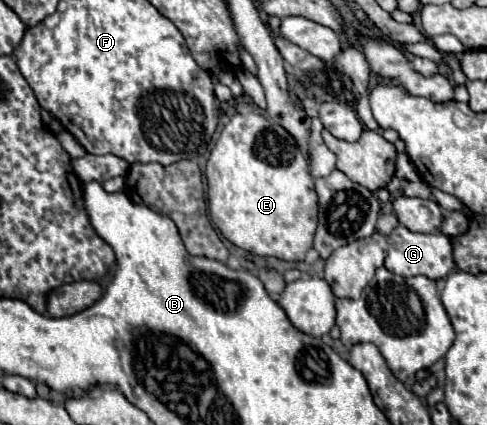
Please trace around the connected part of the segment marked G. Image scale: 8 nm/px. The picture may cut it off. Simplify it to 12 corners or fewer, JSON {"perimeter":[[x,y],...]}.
{"perimeter":[[389,235],[385,267],[401,277],[443,279],[453,263],[451,237]]}

